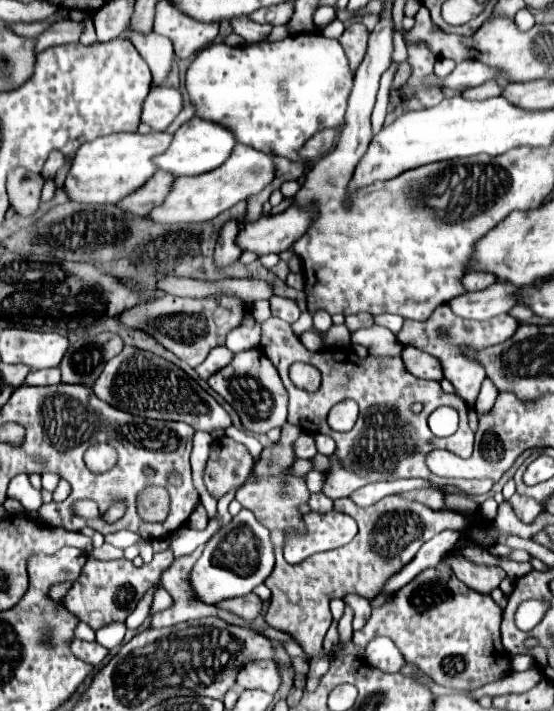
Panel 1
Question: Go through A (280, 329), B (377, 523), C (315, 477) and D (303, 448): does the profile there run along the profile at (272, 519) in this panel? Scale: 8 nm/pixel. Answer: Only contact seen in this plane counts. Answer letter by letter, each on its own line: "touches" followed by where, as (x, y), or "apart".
A: touches (296, 425)
B: touches (279, 530)
C: touches (307, 485)
D: touches (293, 445)

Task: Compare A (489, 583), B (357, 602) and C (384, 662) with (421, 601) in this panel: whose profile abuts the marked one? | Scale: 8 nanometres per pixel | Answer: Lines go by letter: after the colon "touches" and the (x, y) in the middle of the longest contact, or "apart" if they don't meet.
A: touches (462, 580)
B: touches (366, 622)
C: touches (392, 641)

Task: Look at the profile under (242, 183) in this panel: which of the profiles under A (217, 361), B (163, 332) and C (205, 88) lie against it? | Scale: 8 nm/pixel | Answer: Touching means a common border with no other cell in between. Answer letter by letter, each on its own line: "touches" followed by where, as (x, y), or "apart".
A: apart
B: apart
C: touches (256, 149)

